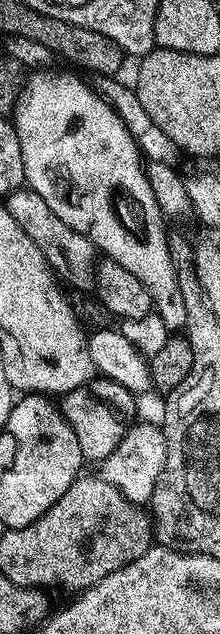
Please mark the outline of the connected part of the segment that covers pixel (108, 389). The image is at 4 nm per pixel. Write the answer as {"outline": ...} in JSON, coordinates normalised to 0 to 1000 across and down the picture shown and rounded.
{"outline":[[[414,598],[386,607],[277,621],[273,650],[286,662],[300,664],[309,674],[345,686],[377,729],[432,727],[432,730],[459,730],[482,726],[491,718],[518,715],[545,692],[573,685],[573,678],[595,669],[600,659],[591,656],[609,651],[609,632],[618,632],[614,621],[582,618],[564,610],[545,610],[545,604],[477,598]]]}

